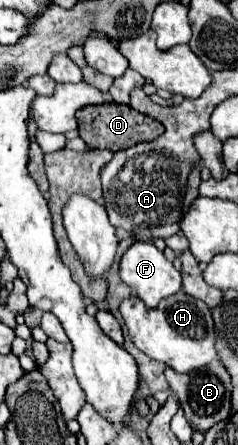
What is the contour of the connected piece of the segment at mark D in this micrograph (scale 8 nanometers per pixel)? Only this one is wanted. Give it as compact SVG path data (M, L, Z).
M102 103L94 107L84 107L76 113L76 121L78 121L80 137L90 149L120 151L144 141L154 141L156 137L164 133L164 125L160 121L134 111L130 105L118 105L118 103Z

